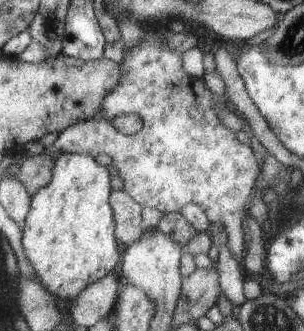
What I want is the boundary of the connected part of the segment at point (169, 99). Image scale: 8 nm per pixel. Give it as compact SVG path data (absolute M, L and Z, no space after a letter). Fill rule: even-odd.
M159 26L144 29L143 39L139 41L139 45L133 45L124 51L120 81L105 97L104 104L101 105L103 107L101 113L97 117L91 117L89 121L79 121L71 125L59 134L57 141L51 147L44 149L41 155L54 158L62 152L85 153L93 157L97 157L99 153L109 155L113 160L112 165L117 169L117 175L123 179L122 191L135 199L141 207L151 207L160 210L163 214L180 212L185 205L193 203L203 207L210 223L225 226L229 249L241 264L246 252L246 249L243 249L241 221L243 221L247 199L259 177L259 165L255 161L251 147L243 145L235 137L235 133L221 123L219 103L215 101L204 79L191 77L184 72L181 52L173 51L165 45L165 33L166 29ZM129 113L141 117L143 127L139 133L125 135L112 125L113 117L129 115Z

